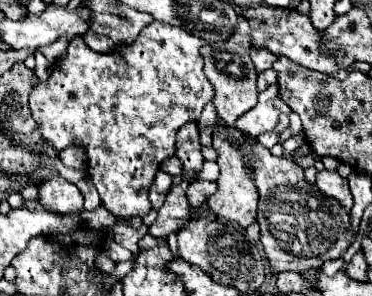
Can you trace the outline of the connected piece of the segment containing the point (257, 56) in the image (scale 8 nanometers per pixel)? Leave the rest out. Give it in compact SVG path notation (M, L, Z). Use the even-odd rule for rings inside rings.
M252 48L250 50L250 58L252 58L252 62L254 62L258 72L272 68L272 64L276 60L276 56L268 48Z

